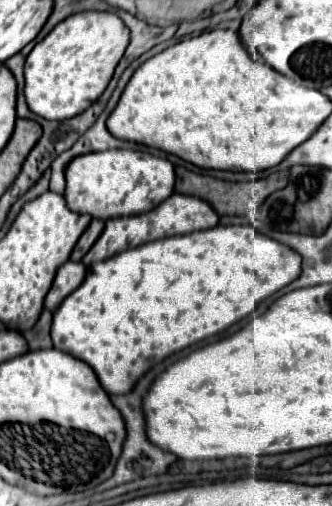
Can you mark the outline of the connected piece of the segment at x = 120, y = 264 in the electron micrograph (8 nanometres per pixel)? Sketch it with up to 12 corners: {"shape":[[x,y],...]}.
{"shape":[[254,226],[88,268],[56,350],[128,394],[300,274]]}

